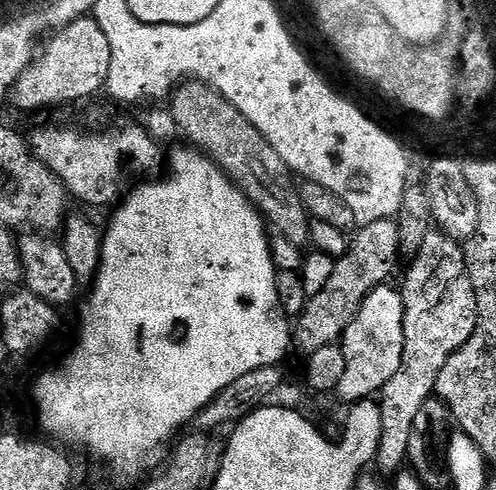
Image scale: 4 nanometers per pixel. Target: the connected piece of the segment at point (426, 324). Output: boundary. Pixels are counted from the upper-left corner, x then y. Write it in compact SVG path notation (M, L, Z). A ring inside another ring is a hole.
M432 229L421 249L408 267L402 294L405 303L405 348L398 373L391 377L378 395L382 409L382 441L375 462L384 471L396 473L405 466L404 458L410 455L410 437L414 433L414 421L422 405L433 398L438 373L446 361L476 331L478 301L472 278L468 272L465 248L443 230Z

